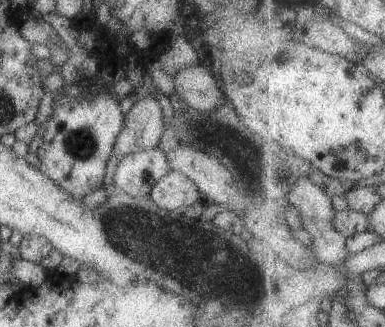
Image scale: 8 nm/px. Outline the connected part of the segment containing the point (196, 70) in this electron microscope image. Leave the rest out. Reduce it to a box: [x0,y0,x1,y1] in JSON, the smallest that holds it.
[175,64,226,112]

